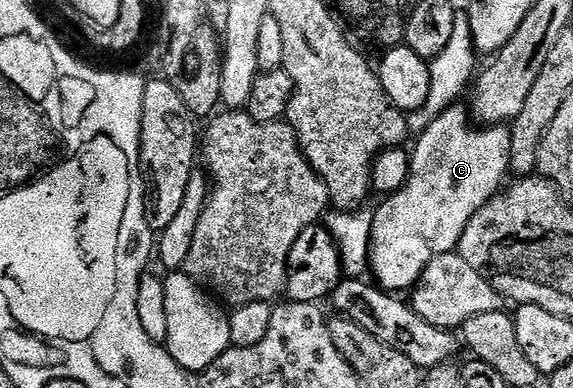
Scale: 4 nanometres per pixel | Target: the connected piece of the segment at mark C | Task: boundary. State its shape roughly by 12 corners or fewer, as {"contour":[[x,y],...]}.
{"contour":[[451,105],[374,210],[370,274],[411,291],[509,177],[511,129]]}

